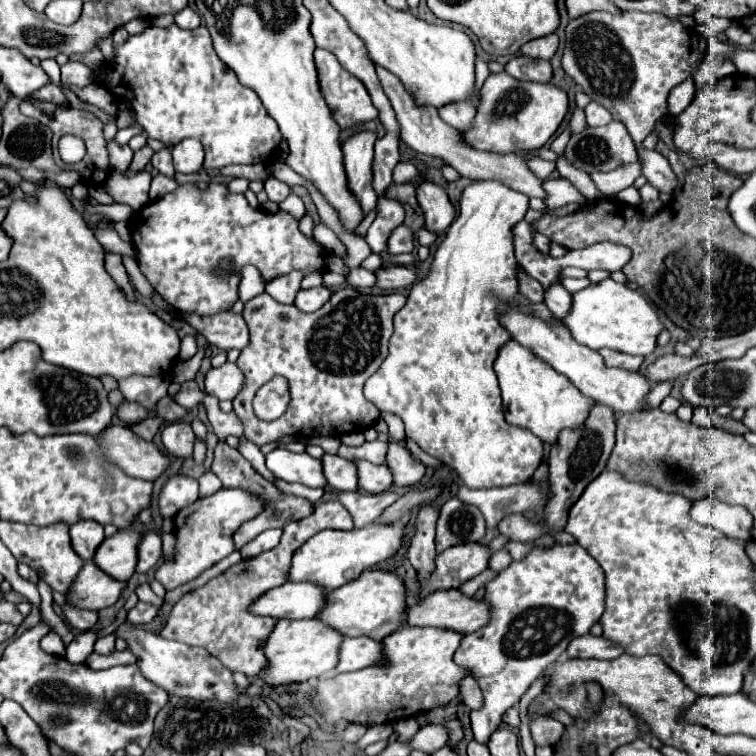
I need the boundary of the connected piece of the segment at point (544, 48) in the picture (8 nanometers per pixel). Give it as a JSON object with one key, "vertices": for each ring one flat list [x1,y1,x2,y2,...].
{"vertices":[[549,34,549,36,535,38,535,40,529,40,527,44,523,44,521,54,531,56,531,58,541,58,541,60,551,60,557,46,559,46,557,34]]}

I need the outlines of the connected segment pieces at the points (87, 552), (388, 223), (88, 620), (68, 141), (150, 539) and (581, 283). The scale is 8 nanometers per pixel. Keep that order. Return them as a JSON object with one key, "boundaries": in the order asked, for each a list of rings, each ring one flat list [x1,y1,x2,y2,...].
{"boundaries":[[[81,520,77,524,71,526,71,544,73,550,83,558,83,560,91,560,91,556,95,554,97,546,105,540,103,534,103,526,95,520]],[[379,198,377,202,377,218,369,226,365,234,365,242,371,246,373,252,383,252,387,248,389,234,403,224,405,210,397,200,391,198]],[[53,591,54,602,63,610,67,622,77,628,79,632,89,630,97,624,97,612,85,612,85,610,77,610,74,606,69,606,65,600,65,596,57,591]],[[63,136,63,142,59,142,59,156,65,164,75,164,83,160,85,156,85,144,77,136]],[[147,532,147,536,143,536,143,540,139,542,137,548,137,572,145,574,151,566,157,564,161,556,161,536,155,532]],[[563,278,563,280,561,280,561,284,565,286,565,290,567,290,569,294,575,294,575,292,579,292,579,290,587,288,591,282,589,282,587,278,581,278,581,280,575,280,575,278]]]}

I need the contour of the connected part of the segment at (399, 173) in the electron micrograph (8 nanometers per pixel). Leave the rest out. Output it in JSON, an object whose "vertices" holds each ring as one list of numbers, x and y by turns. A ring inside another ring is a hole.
{"vertices":[[407,162,407,164,397,164,393,170,393,182,397,184,405,184,409,180,419,180,419,170,415,164]]}

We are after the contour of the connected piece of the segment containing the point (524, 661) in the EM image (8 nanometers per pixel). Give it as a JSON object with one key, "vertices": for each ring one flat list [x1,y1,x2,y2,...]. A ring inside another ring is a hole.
{"vertices":[[555,542,553,546,547,546,547,548,543,548,543,546,533,546,531,552,529,552,523,560,513,560,503,572,499,572,491,582,485,584,483,600,489,604,489,612,491,612,489,622,487,622,483,628,479,628,477,632,467,634,467,636,461,640,461,646,457,648,457,652,455,652,455,656,453,656,455,664,457,664,457,666,463,666,467,672,471,672,471,676,477,680,477,684,479,684,479,688,481,688,481,692,483,692,483,706,481,706,479,710,473,710,473,712,471,712,471,728,473,728,475,740,477,740,479,744,487,744,487,742,489,742,491,734,499,728,505,710,511,708,511,706,515,706,515,704,519,702,519,698,527,692,527,688,531,686,531,682,533,682,539,674,543,674,543,672,559,658,559,654,563,654,563,652,567,650,569,642,575,640,575,638,579,638,579,636,589,634,591,626,601,618,601,612,603,612,603,608,605,608,605,576,603,576,603,572,601,572,601,566,597,564,597,560,593,560,579,544,559,544,559,542]]}

